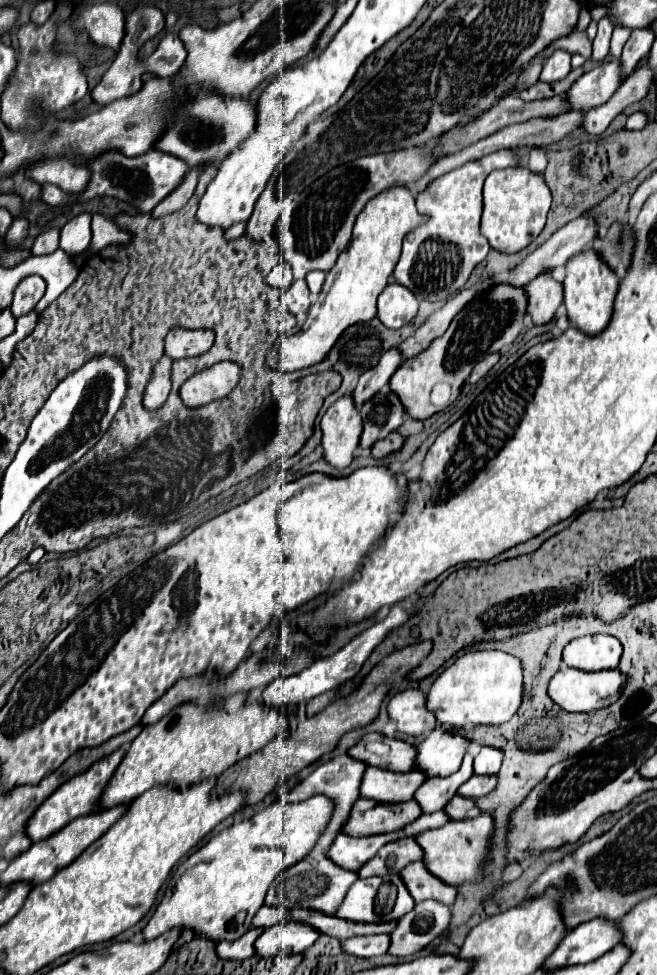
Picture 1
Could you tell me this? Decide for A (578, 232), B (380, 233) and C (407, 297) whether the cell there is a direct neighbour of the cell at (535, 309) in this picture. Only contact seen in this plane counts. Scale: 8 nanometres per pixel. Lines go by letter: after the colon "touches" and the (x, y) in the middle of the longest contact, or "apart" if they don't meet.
A: touches (551, 275)
B: apart
C: apart

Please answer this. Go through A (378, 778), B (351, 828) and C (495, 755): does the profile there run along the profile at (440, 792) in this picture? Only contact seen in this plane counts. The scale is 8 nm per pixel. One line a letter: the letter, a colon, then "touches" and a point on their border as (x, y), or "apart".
A: touches (418, 787)
B: touches (419, 805)
C: touches (473, 763)

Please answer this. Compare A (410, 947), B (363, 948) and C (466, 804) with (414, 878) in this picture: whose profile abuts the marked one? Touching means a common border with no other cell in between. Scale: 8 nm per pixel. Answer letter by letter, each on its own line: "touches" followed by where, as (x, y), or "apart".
A: touches (434, 899)
B: apart
C: apart

